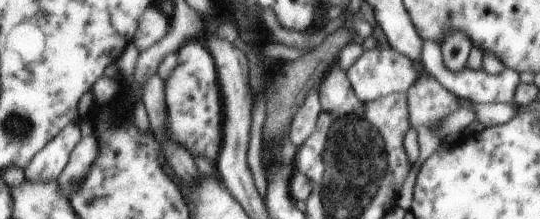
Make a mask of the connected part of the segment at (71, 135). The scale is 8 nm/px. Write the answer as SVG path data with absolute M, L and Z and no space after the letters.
M71 122L54 140L40 150L23 174L32 182L52 182L61 176L69 165L71 154L82 140L82 130Z

